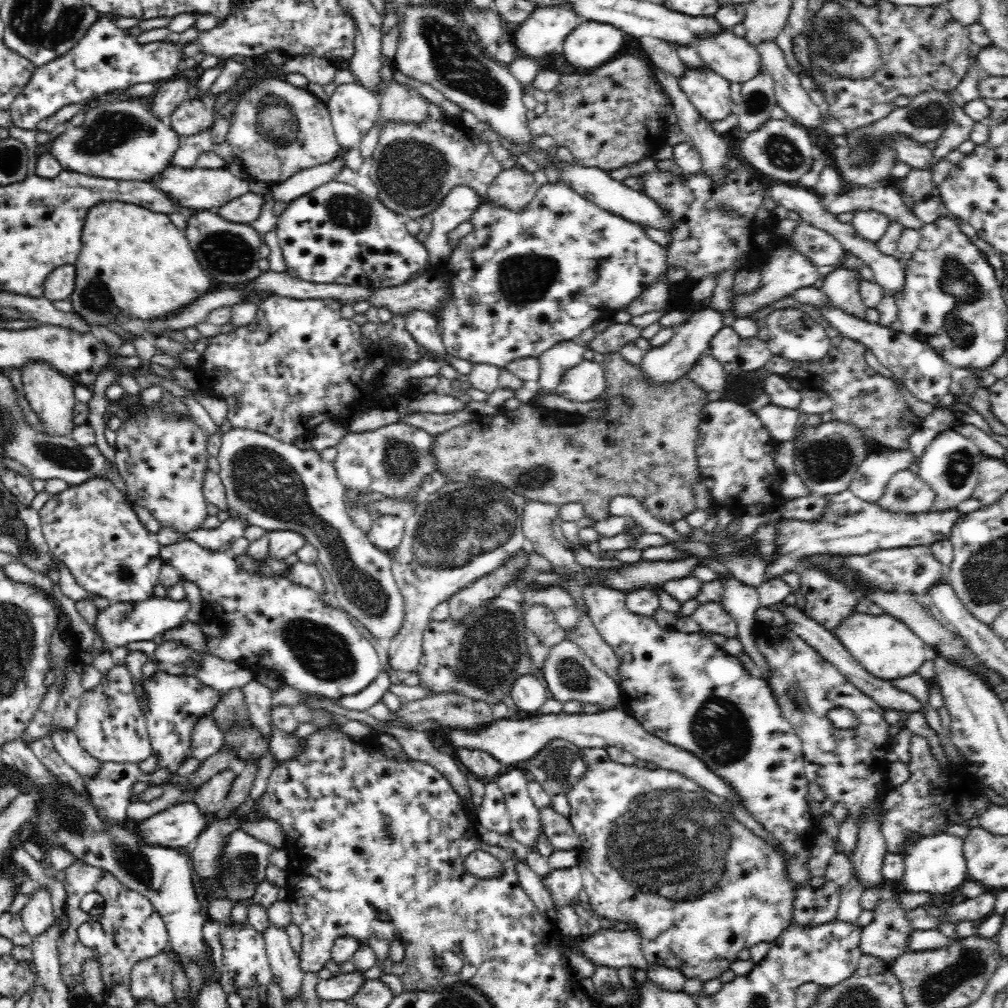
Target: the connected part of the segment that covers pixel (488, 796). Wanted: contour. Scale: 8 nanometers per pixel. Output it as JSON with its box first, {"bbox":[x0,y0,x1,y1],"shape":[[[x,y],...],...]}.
{"bbox":[478,782,511,833],"shape":[[[490,782],[485,785],[486,793],[478,814],[478,824],[487,830],[499,833],[511,832],[511,817],[507,812],[505,795],[498,784]]]}

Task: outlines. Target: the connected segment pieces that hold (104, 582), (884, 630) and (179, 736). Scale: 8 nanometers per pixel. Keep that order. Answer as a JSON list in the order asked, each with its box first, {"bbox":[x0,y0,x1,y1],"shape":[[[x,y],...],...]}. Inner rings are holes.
[{"bbox":[39,476,163,603],"shape":[[[92,476],[82,484],[70,484],[69,489],[51,494],[50,499],[40,508],[39,515],[50,551],[69,568],[82,588],[116,603],[137,603],[155,595],[155,584],[159,581],[158,573],[163,564],[157,533],[151,533],[142,525],[133,504],[124,501],[122,493],[114,487],[110,477]]]},{"bbox":[835,611,931,681],"shape":[[[852,611],[835,628],[835,637],[871,675],[889,681],[918,673],[922,663],[931,655],[927,644],[919,636],[901,620],[886,613],[872,615]]]},{"bbox":[139,670,220,778],"shape":[[[165,670],[156,671],[155,675],[145,677],[139,703],[146,717],[152,753],[158,757],[157,767],[170,770],[171,778],[177,774],[178,768],[186,759],[193,758],[192,730],[194,730],[196,722],[200,720],[200,716],[210,714],[210,710],[213,710],[218,704],[220,696],[218,690],[206,686],[206,683],[202,683],[191,671],[176,675],[170,675]]]}]

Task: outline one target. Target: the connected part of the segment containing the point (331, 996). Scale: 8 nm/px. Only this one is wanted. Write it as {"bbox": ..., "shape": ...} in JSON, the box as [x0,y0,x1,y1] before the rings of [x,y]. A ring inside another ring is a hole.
{"bbox":[315,969,364,1000],"shape":[[[355,969],[350,973],[337,973],[329,979],[319,979],[315,986],[316,994],[321,1000],[346,1000],[364,984],[364,971]]]}

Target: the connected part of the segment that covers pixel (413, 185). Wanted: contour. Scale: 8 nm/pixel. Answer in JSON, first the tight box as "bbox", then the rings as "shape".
{"bbox":[369,115,503,220],"shape":[[[428,115],[417,125],[408,121],[386,121],[371,157],[369,176],[378,188],[377,199],[404,220],[430,216],[458,184],[469,186],[478,196],[486,198],[487,188],[503,170],[480,133],[456,124],[448,116],[440,120]]]}

